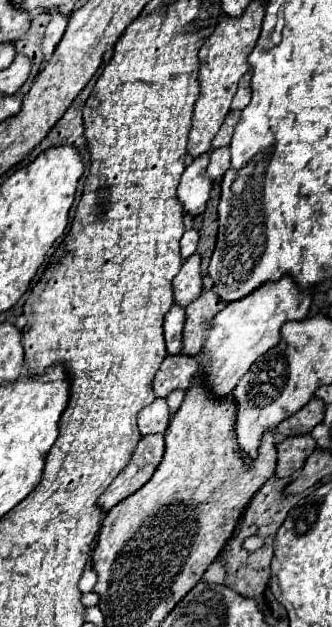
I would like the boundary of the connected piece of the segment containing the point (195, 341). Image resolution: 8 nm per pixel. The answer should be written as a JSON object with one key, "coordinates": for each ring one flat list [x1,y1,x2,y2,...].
{"coordinates":[[202,291,202,295,186,307,186,325,182,339,182,353,196,357,202,351,202,343,206,339,208,323,222,311,224,303,218,299,214,291]]}

